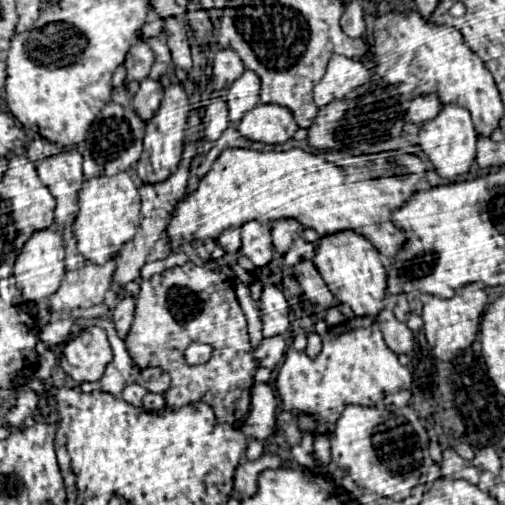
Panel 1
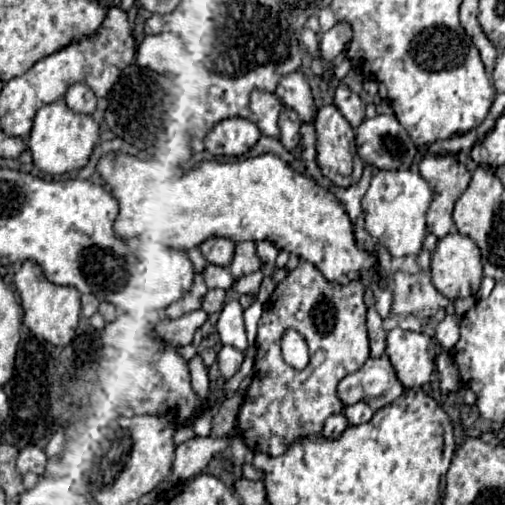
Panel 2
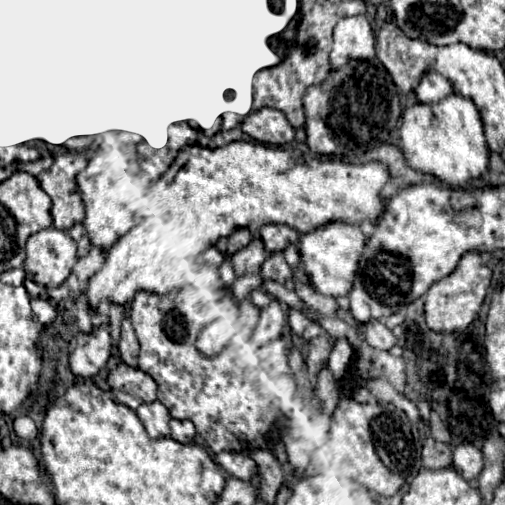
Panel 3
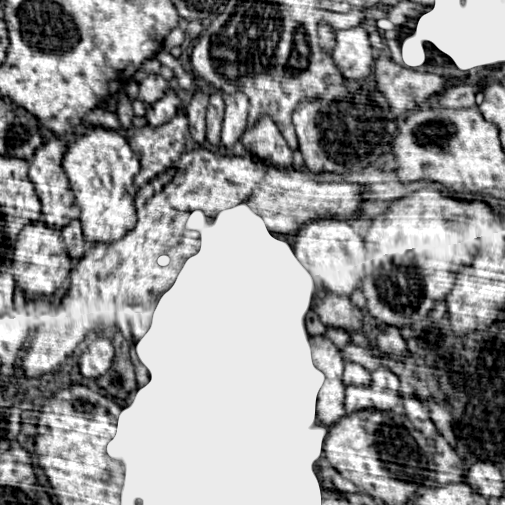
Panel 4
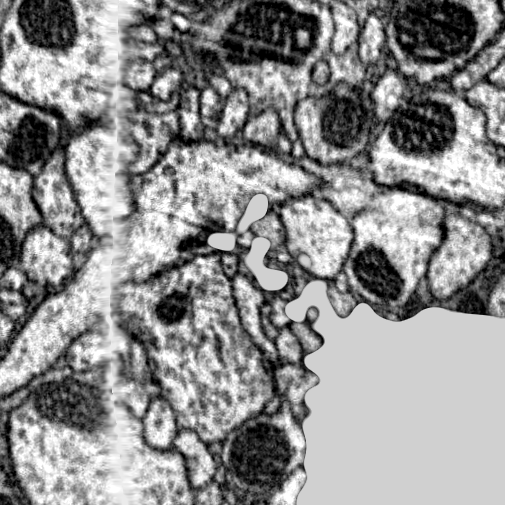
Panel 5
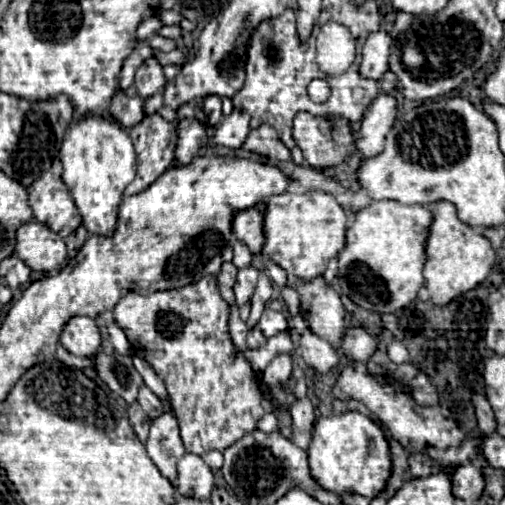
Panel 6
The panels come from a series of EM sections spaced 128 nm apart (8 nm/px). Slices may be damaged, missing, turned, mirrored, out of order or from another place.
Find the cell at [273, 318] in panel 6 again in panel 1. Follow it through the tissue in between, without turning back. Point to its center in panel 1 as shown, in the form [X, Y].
[275, 306]

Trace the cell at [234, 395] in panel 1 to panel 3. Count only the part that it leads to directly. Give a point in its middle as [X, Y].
[220, 394]

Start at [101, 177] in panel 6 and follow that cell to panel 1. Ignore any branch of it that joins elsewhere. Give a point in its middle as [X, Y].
[109, 211]

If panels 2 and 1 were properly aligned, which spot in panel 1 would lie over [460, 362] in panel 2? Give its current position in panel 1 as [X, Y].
[32, 360]

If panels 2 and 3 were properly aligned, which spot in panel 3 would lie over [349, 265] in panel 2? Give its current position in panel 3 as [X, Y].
[157, 258]

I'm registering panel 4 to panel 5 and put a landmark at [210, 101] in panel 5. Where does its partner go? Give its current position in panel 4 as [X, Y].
[213, 112]

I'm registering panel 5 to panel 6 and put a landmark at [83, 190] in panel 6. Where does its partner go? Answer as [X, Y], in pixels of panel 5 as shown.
[86, 185]

